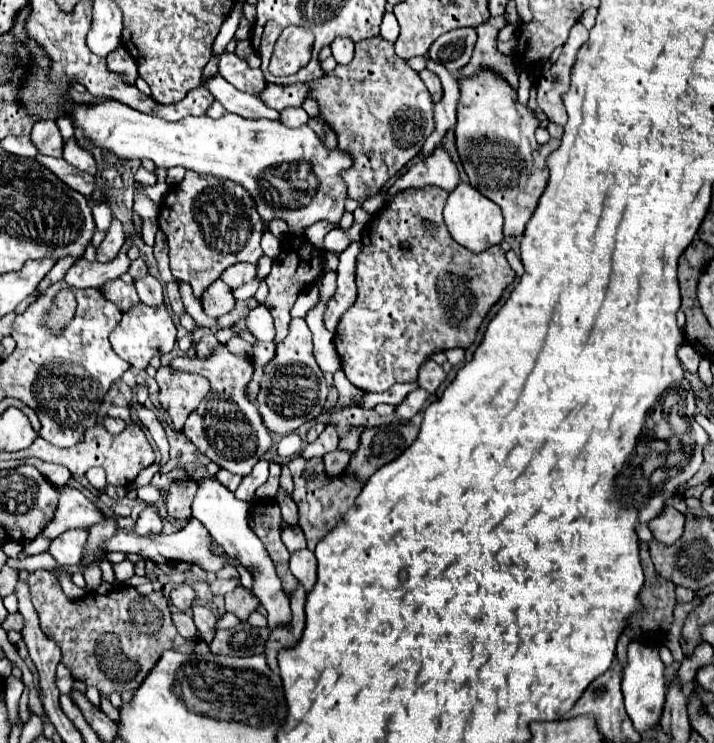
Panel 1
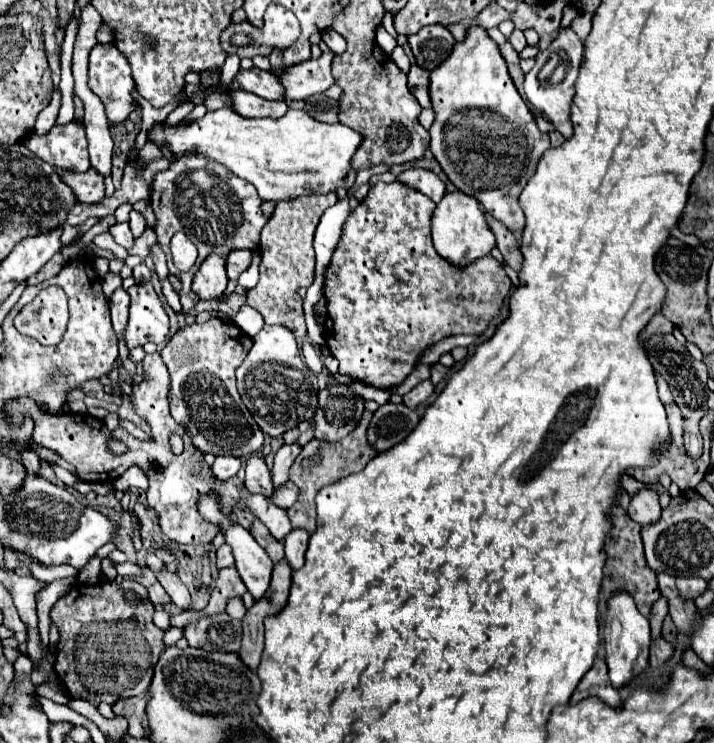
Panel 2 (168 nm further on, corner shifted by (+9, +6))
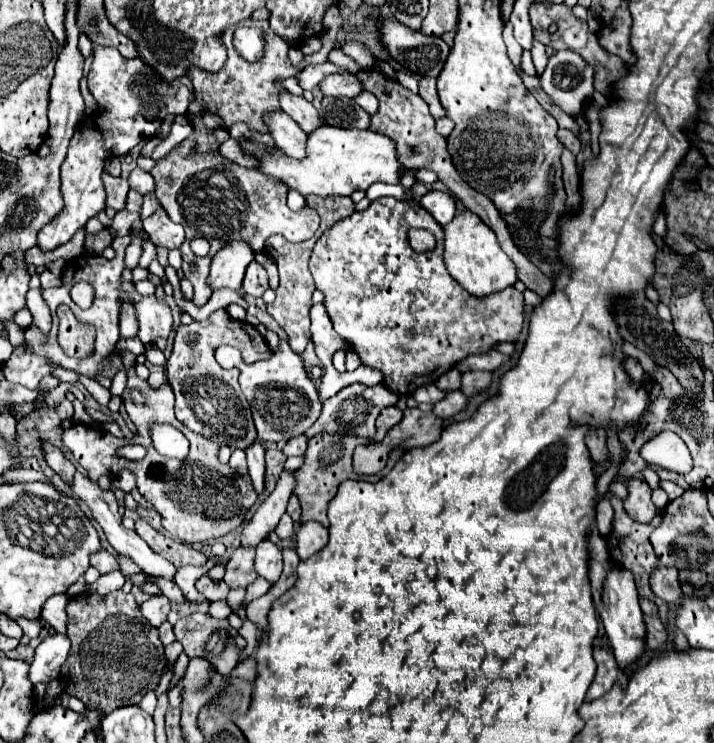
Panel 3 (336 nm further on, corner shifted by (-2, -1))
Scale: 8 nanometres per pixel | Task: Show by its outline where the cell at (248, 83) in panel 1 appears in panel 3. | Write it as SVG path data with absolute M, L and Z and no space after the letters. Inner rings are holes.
M280 92L278 98L280 98L280 108L288 116L292 116L304 132L314 130L314 126L322 124L322 120L318 118L318 110L304 96L294 96L290 92Z

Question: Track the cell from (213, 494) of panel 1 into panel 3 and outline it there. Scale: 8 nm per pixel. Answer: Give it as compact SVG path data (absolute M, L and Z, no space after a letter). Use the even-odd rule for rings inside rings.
M262 540L256 546L256 558L254 558L254 570L260 578L274 584L282 574L282 552L276 544L270 540Z

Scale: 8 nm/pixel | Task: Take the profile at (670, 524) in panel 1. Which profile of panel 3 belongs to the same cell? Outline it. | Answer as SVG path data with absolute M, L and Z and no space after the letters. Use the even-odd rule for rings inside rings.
M630 480L628 482L628 498L624 500L624 508L630 514L632 520L642 522L642 524L650 524L656 518L656 506L652 502L652 490L644 480Z

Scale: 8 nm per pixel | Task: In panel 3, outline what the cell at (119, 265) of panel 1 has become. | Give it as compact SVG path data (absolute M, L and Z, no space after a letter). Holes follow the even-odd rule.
M125 295L125 298L120 311L120 337L133 338L137 335L138 321L132 302L127 299L127 295Z

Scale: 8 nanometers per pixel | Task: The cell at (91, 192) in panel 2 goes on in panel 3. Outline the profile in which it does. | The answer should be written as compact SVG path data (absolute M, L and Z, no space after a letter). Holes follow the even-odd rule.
M107 172L102 174L102 182L104 190L106 190L106 208L114 208L114 210L122 210L124 202L126 202L126 194L130 190L128 182L122 178L114 178Z

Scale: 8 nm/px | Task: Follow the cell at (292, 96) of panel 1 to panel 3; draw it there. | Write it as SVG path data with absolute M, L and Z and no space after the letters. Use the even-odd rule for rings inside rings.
M330 74L320 82L318 88L322 96L336 96L336 98L342 98L342 96L354 98L358 92L362 92L360 82L356 80L356 76L350 76L350 74Z

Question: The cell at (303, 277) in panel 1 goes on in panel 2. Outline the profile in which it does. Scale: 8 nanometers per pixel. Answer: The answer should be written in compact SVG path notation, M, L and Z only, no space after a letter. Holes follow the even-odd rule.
M335 191L327 195L309 195L295 201L281 201L277 203L273 217L261 231L261 277L257 287L247 291L247 305L259 311L267 325L289 327L295 337L303 337L307 333L303 299L297 295L297 291L301 287L309 287L315 279L313 233L323 211L335 203Z

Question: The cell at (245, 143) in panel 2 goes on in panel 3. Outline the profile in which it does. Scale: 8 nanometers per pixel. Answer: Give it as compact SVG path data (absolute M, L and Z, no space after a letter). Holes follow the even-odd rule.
M318 126L308 132L306 158L294 160L286 156L278 146L268 148L262 142L250 138L240 138L238 146L258 160L256 170L266 174L272 180L282 182L288 190L298 190L300 194L318 194L318 196L350 196L356 190L366 190L374 182L398 184L400 180L400 162L396 160L394 142L372 130L346 130L336 126Z

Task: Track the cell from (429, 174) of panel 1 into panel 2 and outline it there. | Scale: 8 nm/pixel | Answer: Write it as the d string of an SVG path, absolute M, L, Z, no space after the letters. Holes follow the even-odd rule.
M407 169L399 175L399 181L421 191L423 195L427 195L435 203L439 203L445 195L443 181L433 171L427 171L427 169Z

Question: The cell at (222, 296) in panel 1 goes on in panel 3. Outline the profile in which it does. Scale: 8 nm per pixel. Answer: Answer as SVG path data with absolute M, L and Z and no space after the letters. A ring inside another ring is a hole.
M230 242L212 258L208 286L212 290L218 290L218 288L240 290L244 270L252 260L254 260L254 254L252 250L248 250L248 246L244 246L244 242Z

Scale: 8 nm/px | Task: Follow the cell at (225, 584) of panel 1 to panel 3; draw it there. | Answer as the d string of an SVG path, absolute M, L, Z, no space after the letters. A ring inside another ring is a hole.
M284 470L280 474L280 480L278 480L274 492L258 506L252 520L244 526L242 540L240 540L242 548L250 550L250 548L258 546L260 540L264 540L276 528L276 522L280 522L282 514L286 512L286 504L288 504L288 498L292 496L294 486L296 486L294 472Z

